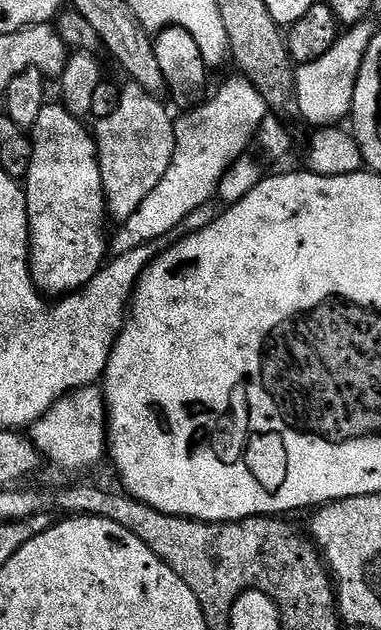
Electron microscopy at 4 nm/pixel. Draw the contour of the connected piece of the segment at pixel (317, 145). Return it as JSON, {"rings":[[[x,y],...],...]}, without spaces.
{"rings":[[[328,55],[315,59],[313,63],[300,65],[295,72],[295,92],[293,106],[295,105],[300,117],[319,130],[311,139],[309,159],[312,163],[312,172],[329,175],[332,179],[337,175],[357,173],[364,166],[364,159],[360,147],[354,136],[347,132],[329,127],[342,120],[345,121],[351,113],[353,95],[356,94],[357,77],[360,75],[362,56],[335,57]]]}

